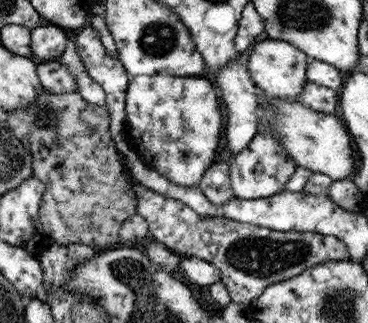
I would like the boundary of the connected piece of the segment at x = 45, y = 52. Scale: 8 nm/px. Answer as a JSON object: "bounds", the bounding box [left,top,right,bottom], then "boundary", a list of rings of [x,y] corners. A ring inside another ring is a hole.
{"bounds":[30,24,69,62],"boundary":[[[46,24],[30,29],[30,54],[37,62],[51,61],[69,50],[64,28]]]}

